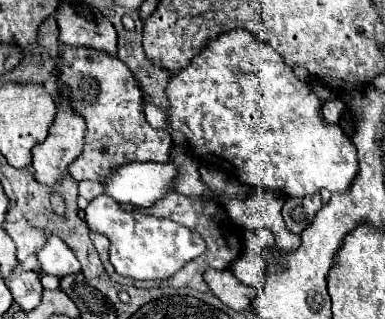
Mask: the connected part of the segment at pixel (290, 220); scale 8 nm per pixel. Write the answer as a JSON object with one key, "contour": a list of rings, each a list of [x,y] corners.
{"contour":[[[306,196],[306,198],[286,198],[282,206],[282,218],[286,228],[294,234],[300,234],[322,208],[320,196]]]}

